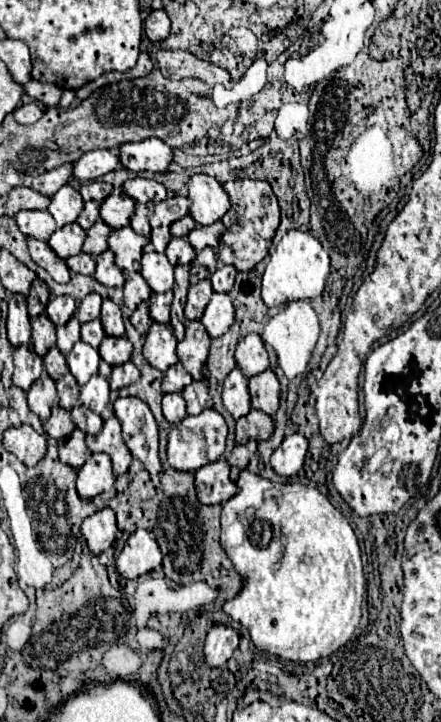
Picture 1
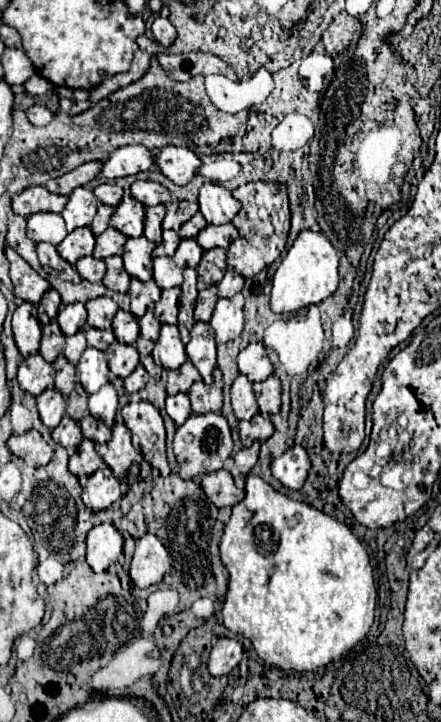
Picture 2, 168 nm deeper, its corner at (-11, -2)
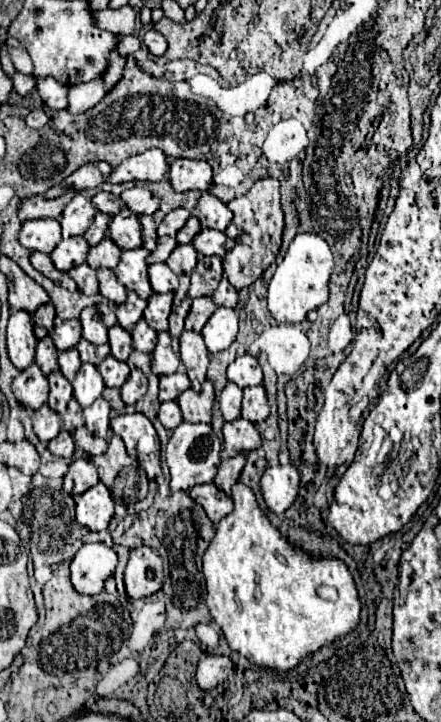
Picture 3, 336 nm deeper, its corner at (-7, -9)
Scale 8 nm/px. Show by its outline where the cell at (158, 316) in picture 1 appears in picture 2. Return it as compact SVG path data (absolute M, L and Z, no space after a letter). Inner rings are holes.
M179 287L161 291L161 299L155 303L155 319L159 319L159 323L169 323L169 325L177 323L179 295L181 295Z

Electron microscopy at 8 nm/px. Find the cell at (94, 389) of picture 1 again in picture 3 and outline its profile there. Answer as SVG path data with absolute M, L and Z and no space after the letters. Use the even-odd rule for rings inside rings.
M97 398L91 406L87 406L83 410L83 418L85 418L85 426L89 430L93 430L93 434L107 438L109 436L109 412L111 406L107 404L105 398Z

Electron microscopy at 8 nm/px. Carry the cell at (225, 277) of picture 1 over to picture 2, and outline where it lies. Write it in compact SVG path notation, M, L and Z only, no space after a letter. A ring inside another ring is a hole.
M229 269L225 273L225 277L221 279L221 283L217 285L219 297L229 297L231 299L235 293L239 293L243 289L243 283L245 283L245 279L239 273L235 273L233 269Z

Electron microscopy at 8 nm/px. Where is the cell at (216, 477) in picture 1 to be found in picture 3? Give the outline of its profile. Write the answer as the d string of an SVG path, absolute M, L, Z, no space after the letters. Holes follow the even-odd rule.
M211 482L211 484L193 486L193 488L189 490L189 496L191 496L197 504L203 506L205 514L207 514L209 520L215 522L215 524L233 510L233 500L231 500L223 490L219 490L213 482Z

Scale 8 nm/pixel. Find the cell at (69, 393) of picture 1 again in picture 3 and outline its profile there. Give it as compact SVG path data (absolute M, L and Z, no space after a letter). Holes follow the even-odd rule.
M73 398L67 406L67 412L63 414L63 430L65 432L75 432L79 426L83 426L83 408L79 406L79 402Z

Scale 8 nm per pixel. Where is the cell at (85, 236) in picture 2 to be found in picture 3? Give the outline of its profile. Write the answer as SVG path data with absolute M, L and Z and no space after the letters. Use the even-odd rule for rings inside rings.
M71 236L67 240L61 240L49 256L57 270L67 272L67 270L83 264L87 258L87 252L89 252L87 240L83 236Z

